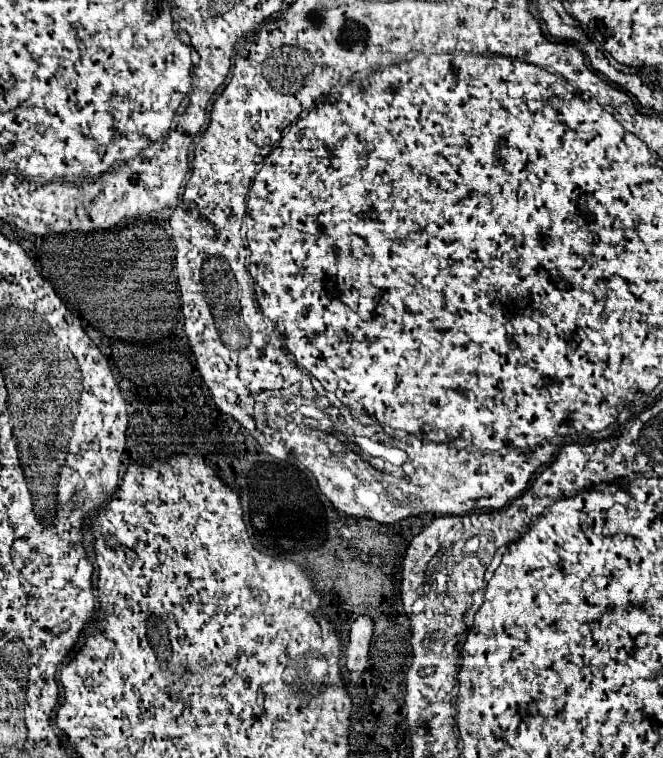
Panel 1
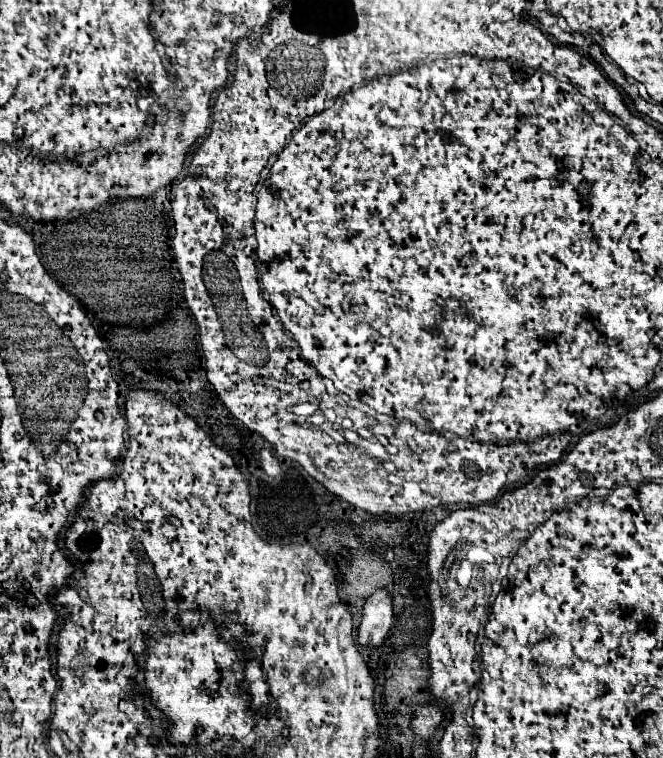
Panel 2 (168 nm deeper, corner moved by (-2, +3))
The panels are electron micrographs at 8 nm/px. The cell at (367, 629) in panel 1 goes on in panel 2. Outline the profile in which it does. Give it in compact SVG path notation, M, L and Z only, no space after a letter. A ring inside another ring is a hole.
M377 589L363 607L359 625L359 643L365 647L379 647L393 627L393 595L385 589Z

